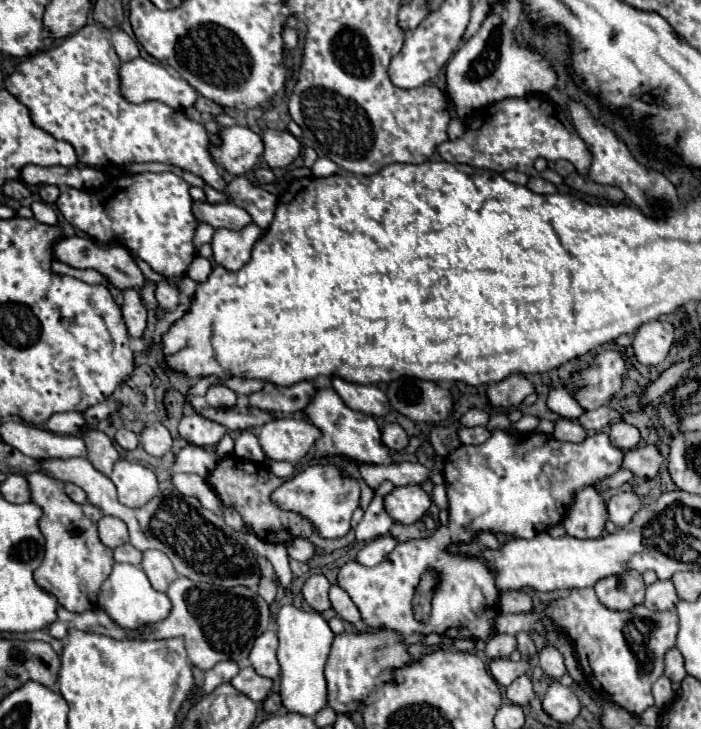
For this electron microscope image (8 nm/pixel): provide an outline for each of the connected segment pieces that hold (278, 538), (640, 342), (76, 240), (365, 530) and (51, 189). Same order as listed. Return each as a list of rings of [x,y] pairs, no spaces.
[[[236,457],[222,459],[216,465],[216,469],[208,475],[208,483],[216,489],[218,497],[222,499],[222,503],[226,507],[232,507],[236,513],[240,513],[240,517],[244,519],[246,527],[256,537],[260,537],[266,543],[284,543],[284,545],[288,545],[294,539],[302,537],[302,539],[310,541],[316,547],[318,555],[328,555],[328,553],[332,553],[336,549],[350,546],[355,541],[353,529],[343,538],[323,539],[314,531],[313,527],[310,527],[310,523],[306,519],[302,519],[300,515],[292,515],[288,511],[280,511],[270,501],[270,493],[282,483],[282,479],[272,475],[268,469],[258,467],[254,463],[248,463],[248,461],[242,461],[242,459],[236,459]]]
[[[650,321],[632,335],[632,349],[642,365],[658,365],[674,343],[674,327],[668,321]]]
[[[78,235],[62,237],[62,239],[54,241],[52,255],[54,255],[54,261],[60,261],[60,263],[74,267],[74,269],[96,269],[98,273],[108,277],[108,281],[118,289],[128,289],[128,287],[138,289],[146,281],[142,271],[132,261],[132,255],[128,253],[128,249],[118,241],[112,241],[110,245],[102,247],[102,245],[96,245],[90,237],[78,237]]]
[[[384,481],[376,489],[376,495],[374,495],[370,507],[364,511],[364,517],[356,527],[356,539],[358,541],[372,541],[380,535],[386,535],[390,531],[390,527],[394,525],[394,519],[384,509],[384,497],[392,489],[394,489],[394,485],[390,481]]]
[[[42,185],[42,187],[40,187],[40,197],[42,197],[42,201],[48,203],[48,205],[56,203],[58,195],[60,195],[60,191],[58,191],[56,185]]]

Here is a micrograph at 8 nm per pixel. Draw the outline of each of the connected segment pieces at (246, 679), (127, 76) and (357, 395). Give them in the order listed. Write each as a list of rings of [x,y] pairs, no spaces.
[[[244,667],[240,669],[240,673],[230,681],[240,693],[244,693],[246,697],[250,697],[252,701],[264,701],[266,695],[272,689],[272,679],[260,677],[252,667]]]
[[[142,57],[126,61],[120,65],[120,91],[122,97],[130,103],[146,103],[146,101],[160,101],[170,105],[172,109],[188,109],[196,101],[196,91],[180,77],[170,75],[162,65],[146,61]]]
[[[334,377],[332,387],[340,395],[340,399],[354,411],[360,411],[372,417],[384,417],[390,411],[386,393],[376,385],[356,385],[340,377]]]

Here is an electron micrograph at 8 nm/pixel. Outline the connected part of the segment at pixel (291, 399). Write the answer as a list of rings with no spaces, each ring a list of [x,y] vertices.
[[[300,381],[290,387],[280,387],[266,383],[262,391],[248,395],[250,407],[258,407],[274,413],[296,413],[302,411],[314,395],[314,385],[310,381]]]

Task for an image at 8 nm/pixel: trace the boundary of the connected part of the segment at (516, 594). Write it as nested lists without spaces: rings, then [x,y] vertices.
[[[506,591],[500,595],[502,613],[526,613],[532,611],[532,599],[524,591]]]

